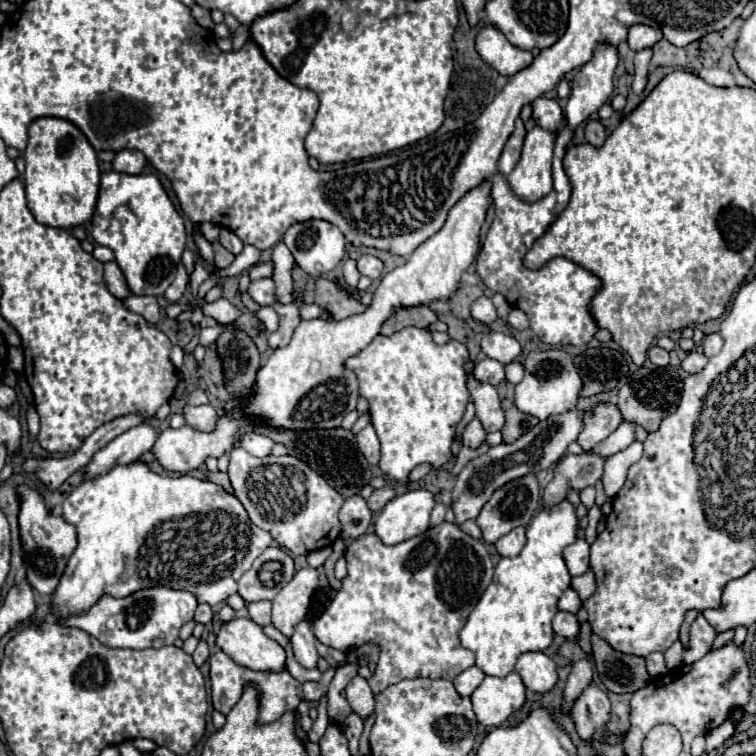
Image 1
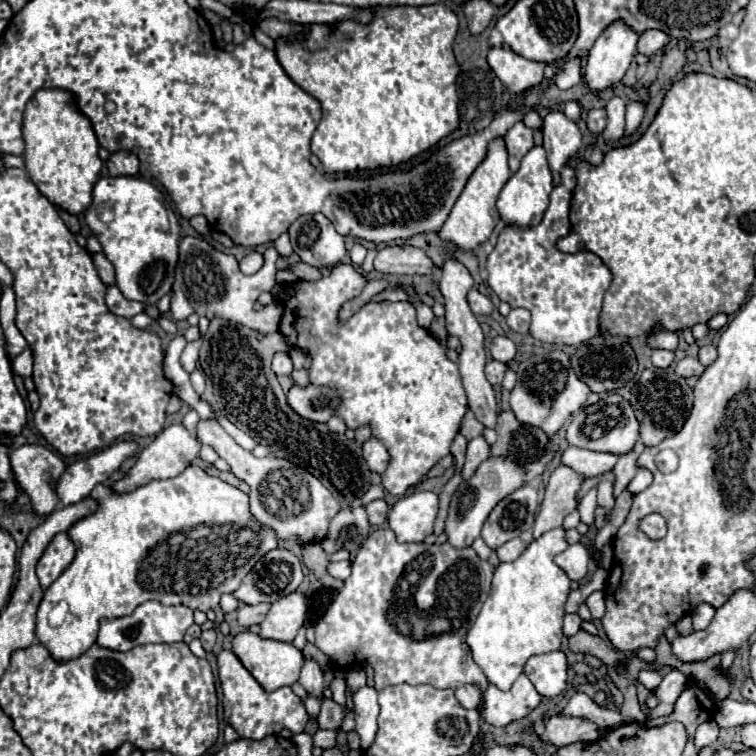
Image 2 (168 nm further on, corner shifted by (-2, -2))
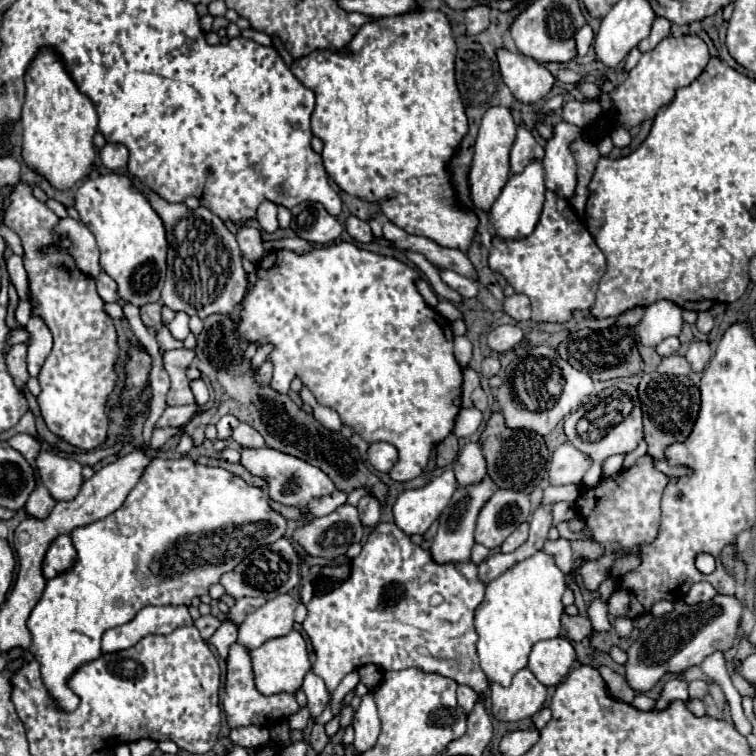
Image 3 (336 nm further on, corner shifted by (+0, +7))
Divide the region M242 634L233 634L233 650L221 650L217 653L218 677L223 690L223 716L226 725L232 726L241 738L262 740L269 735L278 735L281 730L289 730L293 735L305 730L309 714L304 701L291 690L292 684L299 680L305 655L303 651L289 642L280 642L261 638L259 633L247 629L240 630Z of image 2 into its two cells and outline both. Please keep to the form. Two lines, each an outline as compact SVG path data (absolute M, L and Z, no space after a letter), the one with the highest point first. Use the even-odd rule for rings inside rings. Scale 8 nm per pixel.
M242 629L240 632L242 634L233 634L234 654L240 658L240 662L246 667L246 670L254 676L260 686L264 687L265 691L276 691L283 686L291 687L299 680L305 660L303 651L300 651L292 643L261 638L259 633L252 633L247 629Z
M222 649L217 656L218 677L224 693L224 722L232 726L241 738L262 740L269 735L278 735L281 730L289 730L293 735L305 730L309 714L304 701L292 692L291 687L283 686L276 691L267 692L246 670L232 649Z

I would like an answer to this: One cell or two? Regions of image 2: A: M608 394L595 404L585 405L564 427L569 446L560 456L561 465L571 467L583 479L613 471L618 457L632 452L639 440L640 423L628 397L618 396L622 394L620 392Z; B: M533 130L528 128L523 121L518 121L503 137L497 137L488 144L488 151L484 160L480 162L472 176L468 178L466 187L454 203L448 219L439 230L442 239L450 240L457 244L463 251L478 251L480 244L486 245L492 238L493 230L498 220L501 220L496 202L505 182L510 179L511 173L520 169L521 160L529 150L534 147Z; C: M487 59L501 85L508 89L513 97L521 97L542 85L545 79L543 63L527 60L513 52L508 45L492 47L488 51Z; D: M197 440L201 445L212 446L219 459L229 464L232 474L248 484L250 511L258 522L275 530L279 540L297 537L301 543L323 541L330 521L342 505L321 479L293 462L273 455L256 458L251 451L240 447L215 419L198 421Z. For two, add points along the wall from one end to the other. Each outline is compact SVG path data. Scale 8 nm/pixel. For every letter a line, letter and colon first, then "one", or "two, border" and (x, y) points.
A: two, border (569, 446), (574, 445), (594, 451), (614, 453), (618, 456)
B: two, border (503, 136), (507, 155), (510, 173)
C: one
D: one

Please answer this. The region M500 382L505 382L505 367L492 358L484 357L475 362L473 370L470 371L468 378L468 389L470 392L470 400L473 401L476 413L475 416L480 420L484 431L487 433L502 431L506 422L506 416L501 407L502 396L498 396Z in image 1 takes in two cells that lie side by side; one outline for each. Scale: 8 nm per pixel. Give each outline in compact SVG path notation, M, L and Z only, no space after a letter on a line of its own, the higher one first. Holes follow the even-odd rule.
M484 357L475 362L473 370L470 371L477 382L491 384L494 387L500 388L500 382L505 382L505 367L492 358Z
M469 375L468 389L470 400L473 401L476 413L484 431L487 433L502 431L506 416L501 407L502 396L498 396L499 388L491 384L477 382L473 375Z

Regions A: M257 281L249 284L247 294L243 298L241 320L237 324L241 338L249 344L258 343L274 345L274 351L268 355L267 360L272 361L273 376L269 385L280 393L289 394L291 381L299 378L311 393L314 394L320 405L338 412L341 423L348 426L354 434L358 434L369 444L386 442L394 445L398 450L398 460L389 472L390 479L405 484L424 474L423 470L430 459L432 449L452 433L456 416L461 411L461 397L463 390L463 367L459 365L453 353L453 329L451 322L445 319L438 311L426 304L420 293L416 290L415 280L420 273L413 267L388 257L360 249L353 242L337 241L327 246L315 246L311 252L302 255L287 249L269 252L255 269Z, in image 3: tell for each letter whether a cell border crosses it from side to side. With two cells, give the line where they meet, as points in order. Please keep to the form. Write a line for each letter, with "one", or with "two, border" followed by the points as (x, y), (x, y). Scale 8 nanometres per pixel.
A: one

